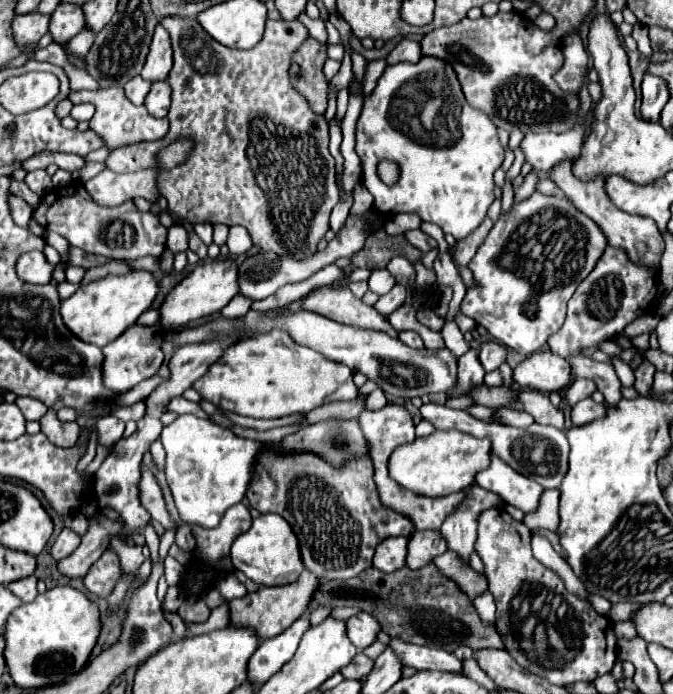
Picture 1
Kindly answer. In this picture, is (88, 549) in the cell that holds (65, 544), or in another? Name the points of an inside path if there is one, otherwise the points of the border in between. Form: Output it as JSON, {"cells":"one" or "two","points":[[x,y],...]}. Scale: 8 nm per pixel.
{"cells":"two","points":[[56,561],[65,559],[67,558],[67,556],[73,554],[73,552],[79,547],[81,538]]}

